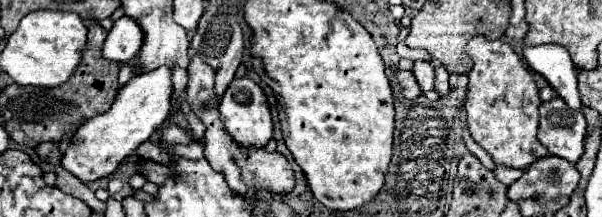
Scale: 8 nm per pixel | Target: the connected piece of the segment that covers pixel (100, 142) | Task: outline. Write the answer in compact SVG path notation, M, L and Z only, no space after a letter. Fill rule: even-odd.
M169 67L135 75L123 89L119 89L115 103L105 115L87 119L77 129L69 149L63 155L63 167L69 169L81 183L91 183L95 179L113 175L123 159L129 157L143 141L147 141L155 133L155 127L167 119L171 91L173 85Z

